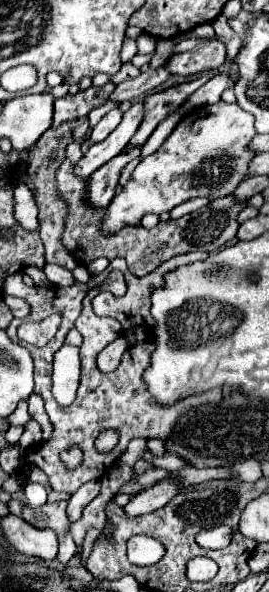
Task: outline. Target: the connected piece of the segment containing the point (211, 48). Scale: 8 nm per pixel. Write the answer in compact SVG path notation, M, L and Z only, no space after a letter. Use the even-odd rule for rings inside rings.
M213 39L191 51L173 55L173 59L167 63L167 71L171 75L189 77L189 75L215 71L217 67L223 65L223 61L225 61L225 45L217 39Z

